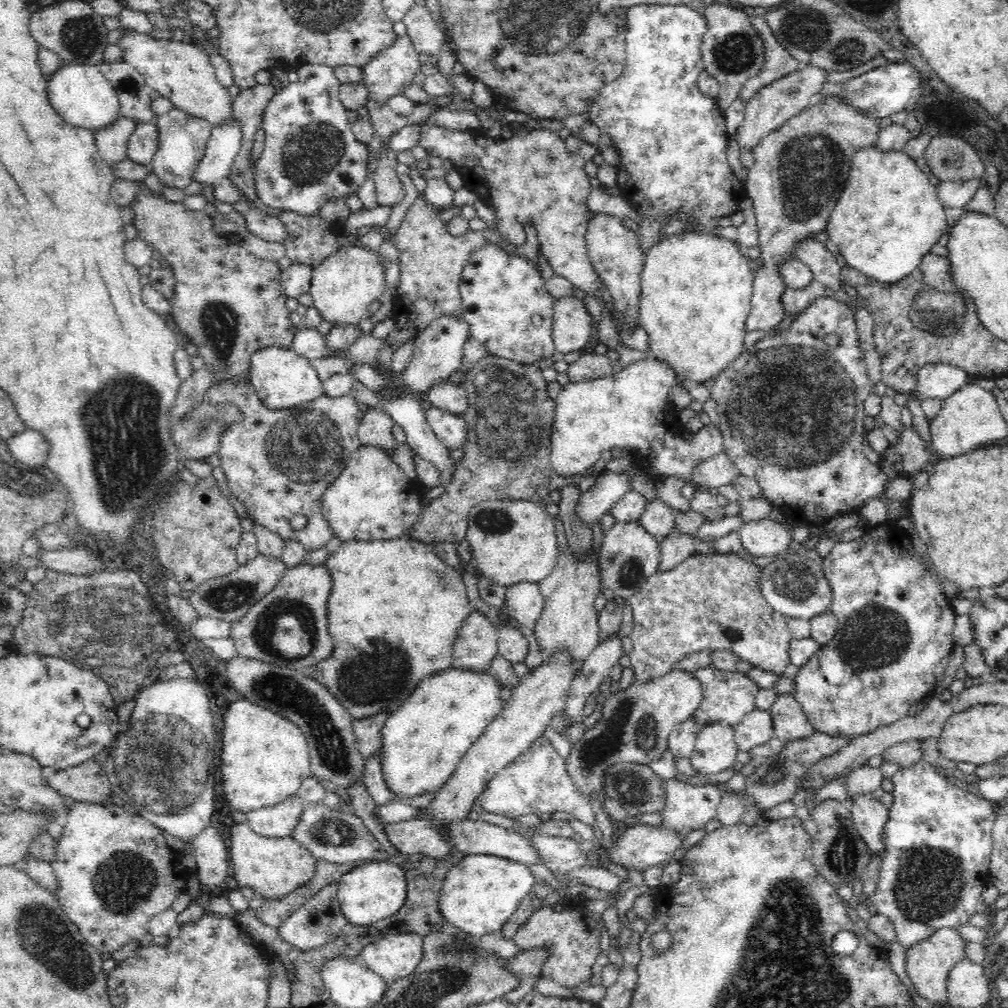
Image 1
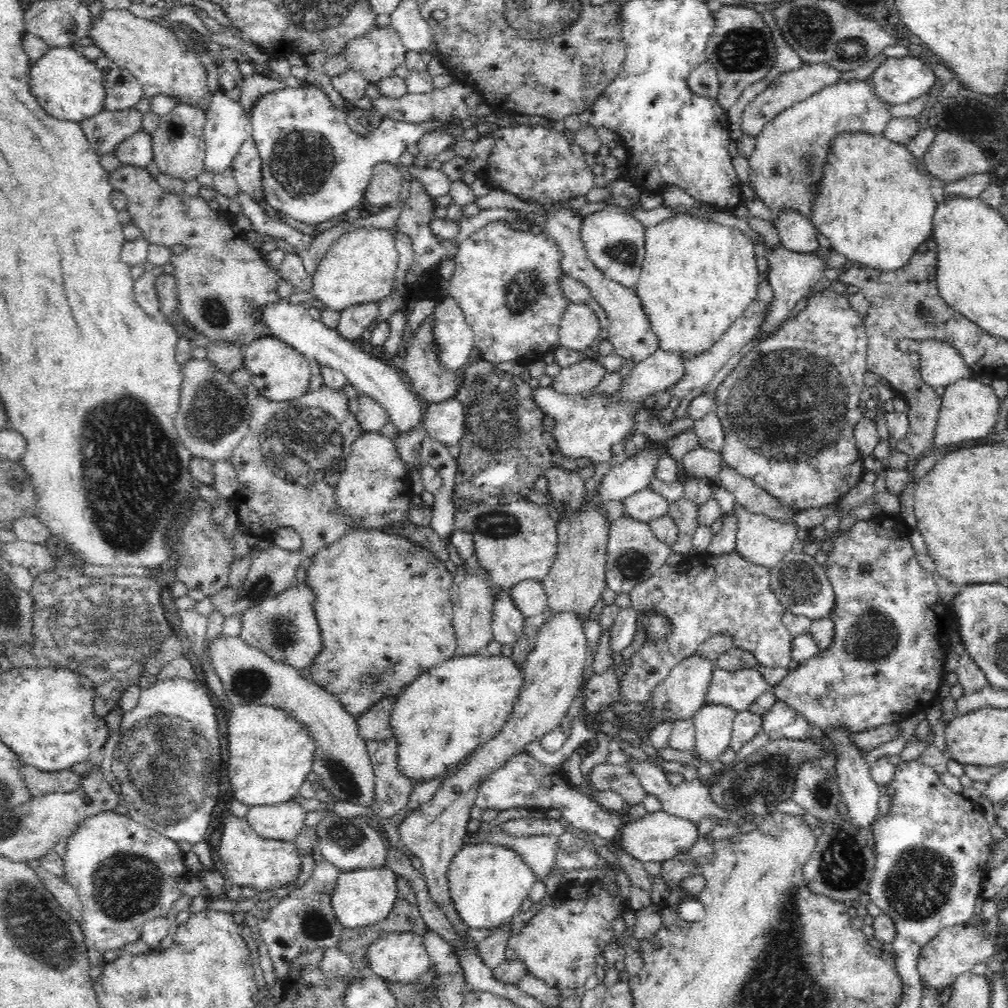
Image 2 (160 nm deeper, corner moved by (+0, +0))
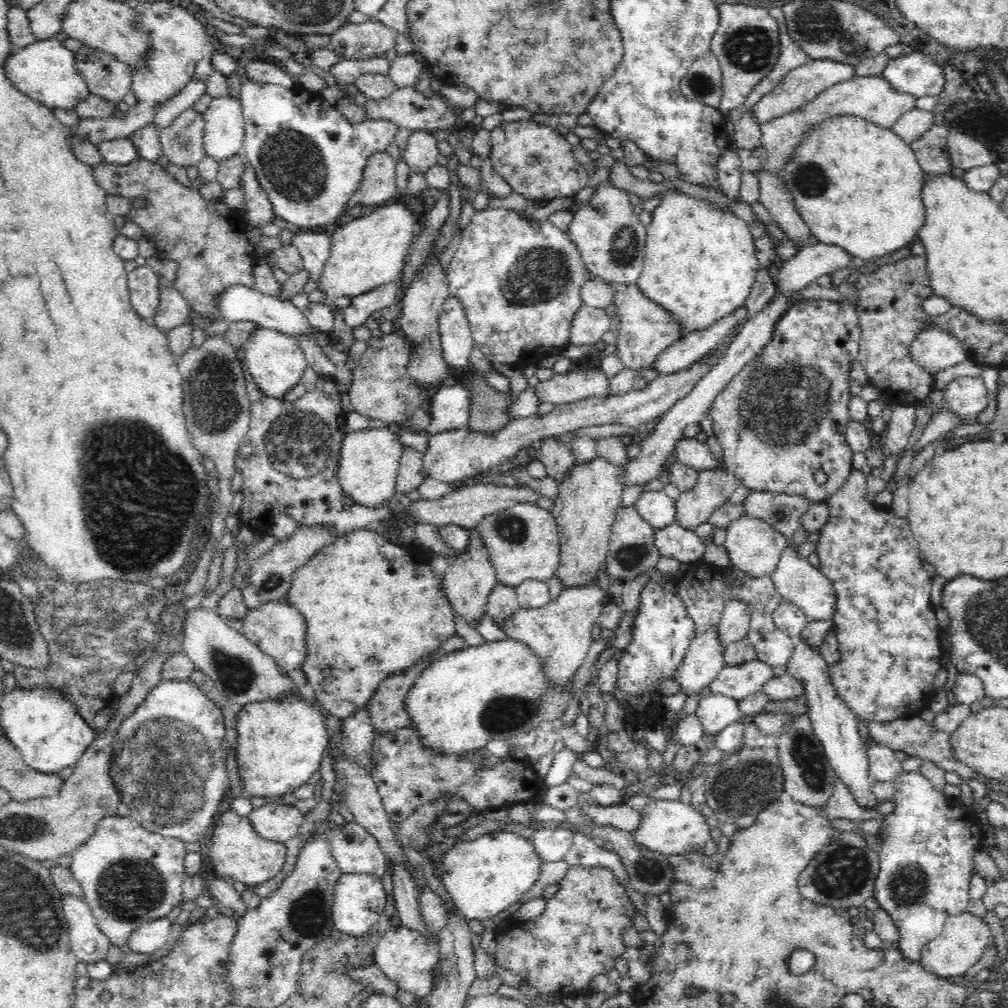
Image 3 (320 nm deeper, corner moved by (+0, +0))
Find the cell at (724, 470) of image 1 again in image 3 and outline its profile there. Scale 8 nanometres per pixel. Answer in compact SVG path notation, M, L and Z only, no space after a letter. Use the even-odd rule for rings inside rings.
M697 438L680 439L675 452L677 462L697 471L708 470L718 463L707 443L702 443Z

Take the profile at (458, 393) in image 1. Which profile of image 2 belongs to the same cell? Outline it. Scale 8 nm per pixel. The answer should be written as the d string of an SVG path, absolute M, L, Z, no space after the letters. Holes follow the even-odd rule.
M430 315L425 319L423 324L420 324L419 329L413 334L411 343L404 354L403 371L410 378L410 382L414 385L414 390L420 394L424 400L434 404L452 400L457 396L460 385L460 374L450 372L443 364L438 362L435 356L435 347L433 344L433 336L431 336L431 326L433 325L433 317Z

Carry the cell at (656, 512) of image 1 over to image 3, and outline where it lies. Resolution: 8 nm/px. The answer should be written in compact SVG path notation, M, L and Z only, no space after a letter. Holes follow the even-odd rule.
M676 521L653 529L653 533L660 556L676 558L682 565L698 561L704 556L704 539L694 531L681 527Z

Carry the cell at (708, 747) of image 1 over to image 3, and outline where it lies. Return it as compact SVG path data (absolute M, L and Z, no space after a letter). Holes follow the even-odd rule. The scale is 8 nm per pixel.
M711 693L700 698L695 714L700 719L704 736L708 738L717 737L724 727L743 716L736 700Z

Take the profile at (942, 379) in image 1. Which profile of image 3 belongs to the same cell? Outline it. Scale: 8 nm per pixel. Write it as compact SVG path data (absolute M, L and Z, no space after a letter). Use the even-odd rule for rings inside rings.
M926 328L912 341L911 357L932 375L968 360L968 353L957 338L939 328Z

